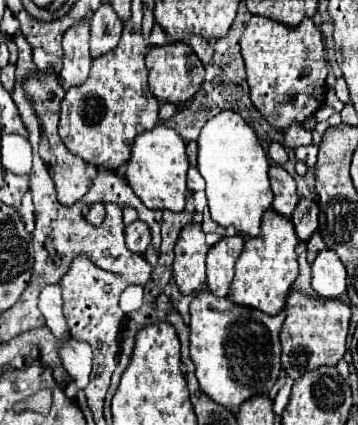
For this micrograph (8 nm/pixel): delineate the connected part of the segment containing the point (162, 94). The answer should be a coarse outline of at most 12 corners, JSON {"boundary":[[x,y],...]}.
{"boundary":[[189,45],[151,47],[149,89],[181,107],[205,67]]}

